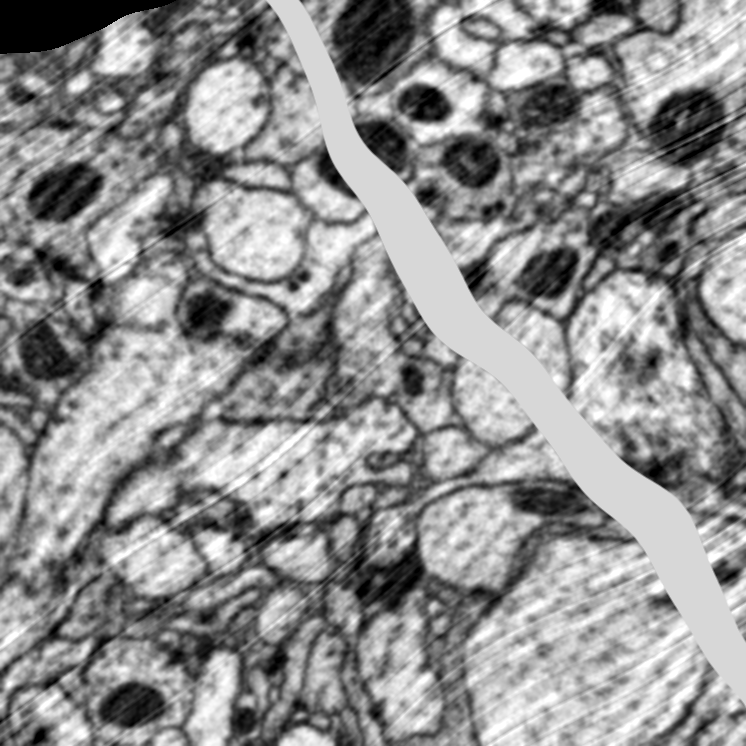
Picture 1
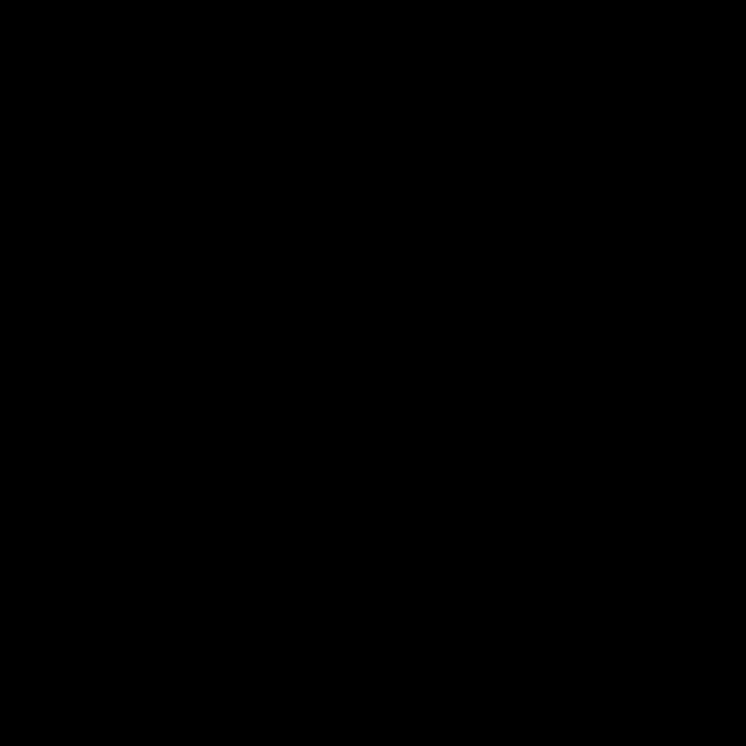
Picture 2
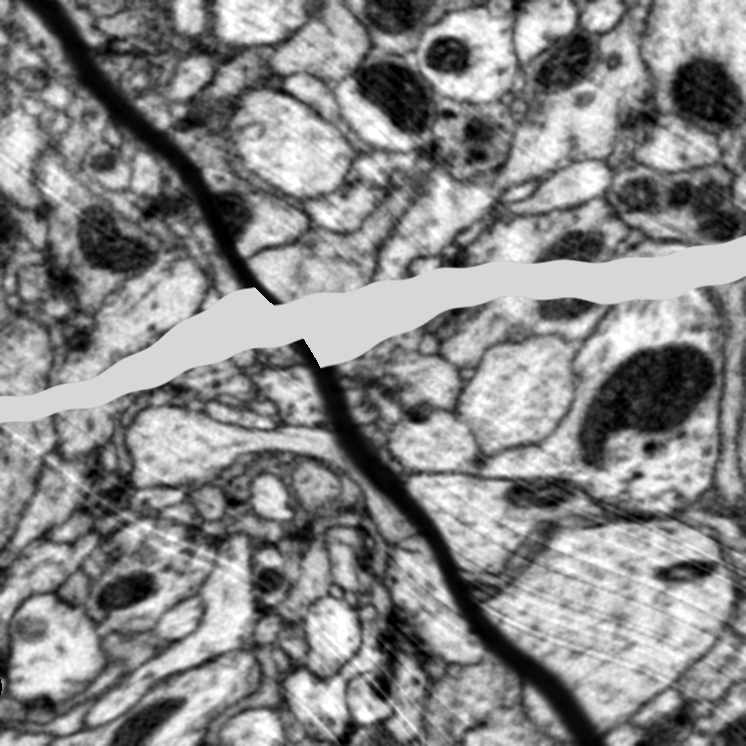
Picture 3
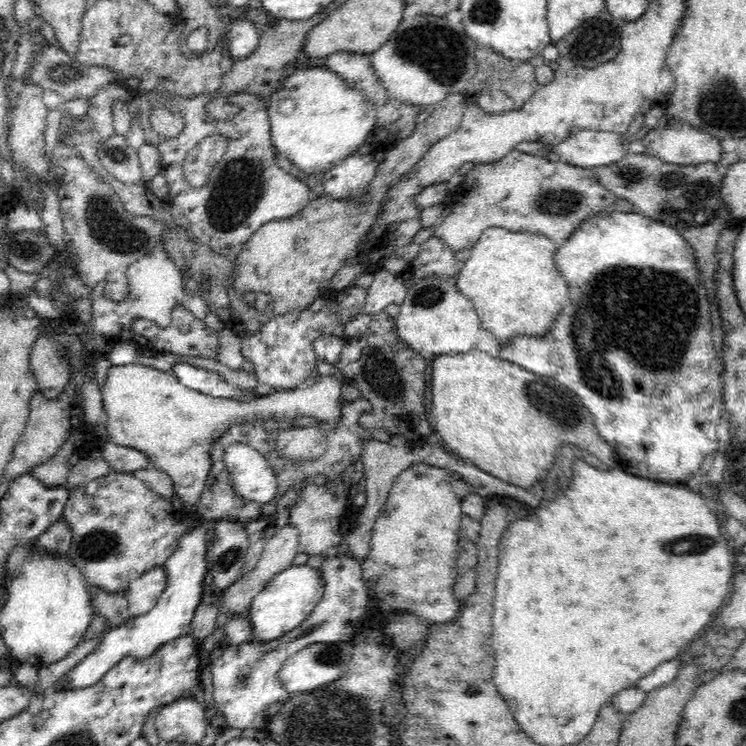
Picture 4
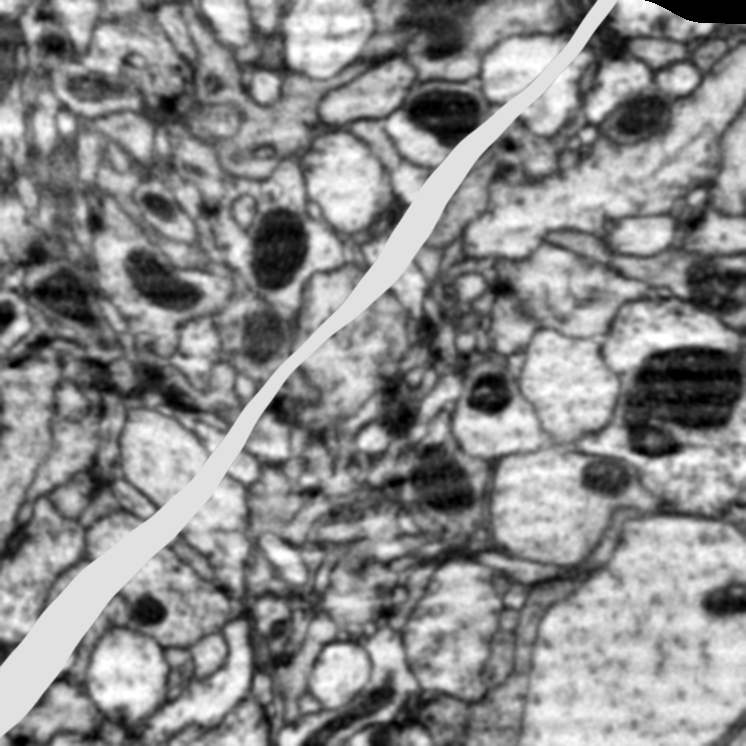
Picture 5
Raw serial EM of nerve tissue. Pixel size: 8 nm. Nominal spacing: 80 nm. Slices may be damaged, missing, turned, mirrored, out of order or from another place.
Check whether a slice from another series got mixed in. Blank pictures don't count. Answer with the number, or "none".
none

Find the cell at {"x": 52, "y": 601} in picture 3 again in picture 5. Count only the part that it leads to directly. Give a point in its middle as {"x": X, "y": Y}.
{"x": 129, "y": 679}

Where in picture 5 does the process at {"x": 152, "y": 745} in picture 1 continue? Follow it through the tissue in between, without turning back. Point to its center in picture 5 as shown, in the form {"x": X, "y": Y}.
{"x": 207, "y": 655}

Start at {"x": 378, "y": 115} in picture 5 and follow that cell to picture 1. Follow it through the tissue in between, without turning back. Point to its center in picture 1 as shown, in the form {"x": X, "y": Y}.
{"x": 300, "y": 122}

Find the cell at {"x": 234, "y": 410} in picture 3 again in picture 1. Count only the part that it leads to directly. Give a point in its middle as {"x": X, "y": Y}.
{"x": 226, "y": 556}

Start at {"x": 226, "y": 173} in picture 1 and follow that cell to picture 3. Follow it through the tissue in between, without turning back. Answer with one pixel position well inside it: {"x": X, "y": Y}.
{"x": 308, "y": 89}

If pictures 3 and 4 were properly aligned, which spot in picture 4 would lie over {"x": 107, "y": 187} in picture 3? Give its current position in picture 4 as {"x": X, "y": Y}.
{"x": 109, "y": 172}

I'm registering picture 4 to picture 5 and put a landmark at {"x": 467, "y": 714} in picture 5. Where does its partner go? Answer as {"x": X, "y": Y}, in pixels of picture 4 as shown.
{"x": 431, "y": 635}

